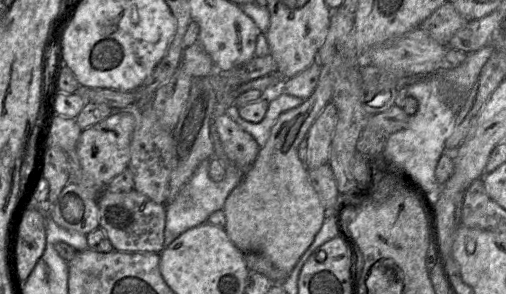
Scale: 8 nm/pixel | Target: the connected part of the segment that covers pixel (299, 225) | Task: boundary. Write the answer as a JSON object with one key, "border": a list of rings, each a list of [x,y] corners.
{"border":[[[322,66],[318,83],[311,96],[298,107],[279,116],[267,143],[260,148],[253,165],[245,172],[240,184],[229,194],[223,207],[226,217],[224,229],[232,243],[244,254],[256,252],[264,255],[276,268],[288,275],[313,242],[326,217],[326,209],[312,185],[306,164],[299,158],[298,148],[314,120],[332,100],[332,92],[332,71],[329,66]]]}

